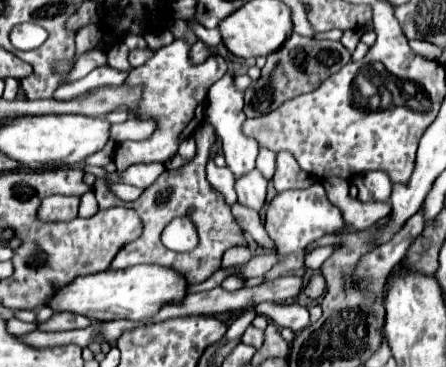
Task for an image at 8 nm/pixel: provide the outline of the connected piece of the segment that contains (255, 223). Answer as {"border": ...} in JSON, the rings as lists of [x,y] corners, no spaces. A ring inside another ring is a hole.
{"border":[[[236,202],[234,208],[232,208],[232,214],[234,214],[236,222],[240,224],[240,228],[244,232],[248,232],[254,238],[256,244],[260,244],[264,248],[274,248],[272,240],[268,238],[268,234],[264,230],[264,224],[260,222],[260,214],[256,210],[250,210],[248,206],[242,206],[242,204]]]}

